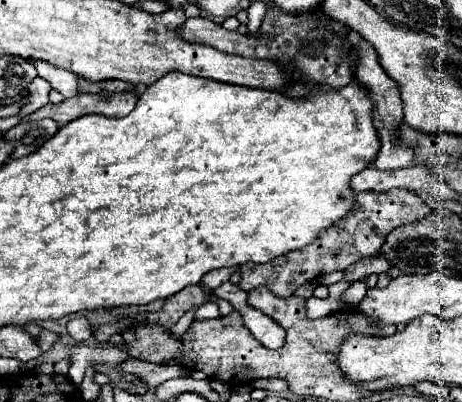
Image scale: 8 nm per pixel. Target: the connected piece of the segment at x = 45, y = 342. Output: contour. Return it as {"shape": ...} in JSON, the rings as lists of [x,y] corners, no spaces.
{"shape":[[[41,329],[41,333],[37,335],[37,343],[39,343],[41,351],[49,351],[57,341],[59,341],[59,335],[53,331],[47,331],[47,329]]]}

